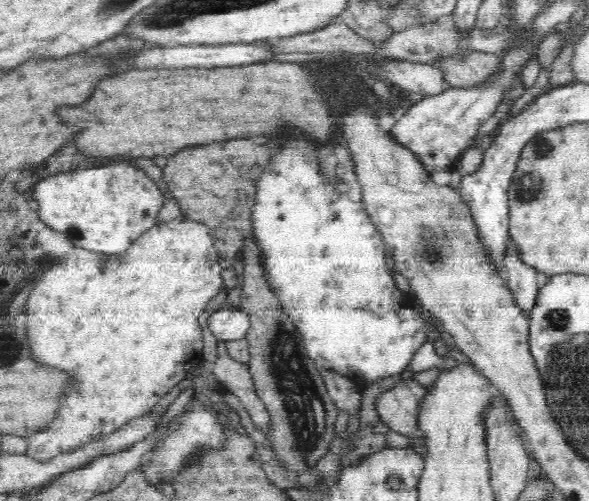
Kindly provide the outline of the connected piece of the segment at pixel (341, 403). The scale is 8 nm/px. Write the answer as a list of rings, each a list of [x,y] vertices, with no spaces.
[[[319,368],[319,373],[325,382],[328,397],[336,407],[338,414],[348,414],[348,416],[356,414],[358,416],[362,396],[354,388],[355,383],[328,369]]]

